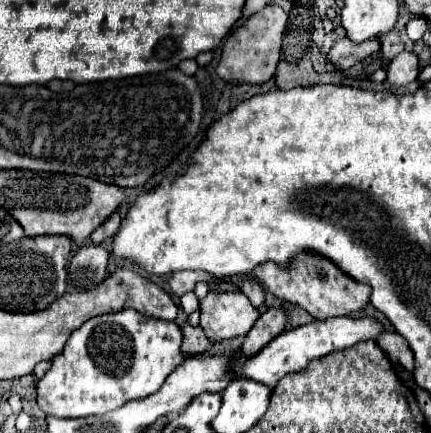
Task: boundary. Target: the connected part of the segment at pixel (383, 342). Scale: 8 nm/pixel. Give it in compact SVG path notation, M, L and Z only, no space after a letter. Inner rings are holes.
M384 332L378 338L378 344L382 346L382 350L388 354L388 358L392 362L402 364L402 368L406 368L410 374L414 372L414 354L412 354L408 342L400 334L396 334L396 332Z

